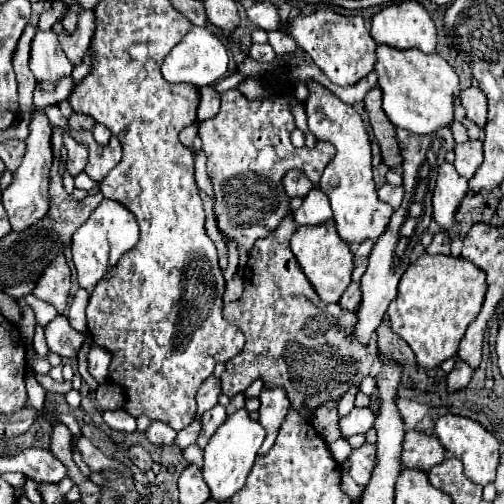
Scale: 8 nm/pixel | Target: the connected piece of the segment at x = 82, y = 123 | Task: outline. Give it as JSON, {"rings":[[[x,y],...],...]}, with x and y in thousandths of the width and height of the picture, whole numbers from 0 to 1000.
{"rings":[[[145,224],[145,228],[137,232],[137,248],[141,248],[141,256],[157,256],[157,260],[165,260],[165,256],[185,256],[188,240],[185,240],[181,232],[165,228],[165,224]]]}

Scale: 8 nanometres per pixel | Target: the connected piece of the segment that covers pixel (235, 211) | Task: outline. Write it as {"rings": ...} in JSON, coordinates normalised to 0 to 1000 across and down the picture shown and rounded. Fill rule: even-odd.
{"rings":[[[534,173],[534,181],[538,181],[538,188],[530,196],[502,196],[502,200],[494,200],[486,188],[478,188],[466,177],[446,181],[446,185],[438,185],[435,224],[423,236],[395,244],[395,272],[403,280],[403,300],[411,308],[411,343],[419,347],[423,383],[427,383],[423,423],[431,435],[435,462],[450,478],[462,478],[470,486],[474,534],[486,534],[490,510],[494,510],[506,478],[530,470],[554,446],[554,438],[562,438],[562,431],[569,431],[577,423],[573,391],[558,363],[562,347],[577,335],[597,335],[629,367],[641,335],[665,308],[665,292],[649,288],[645,280],[629,280],[621,296],[581,292],[573,268],[585,256],[585,236],[577,224],[573,188],[569,188],[569,181],[558,181],[550,173]]]}

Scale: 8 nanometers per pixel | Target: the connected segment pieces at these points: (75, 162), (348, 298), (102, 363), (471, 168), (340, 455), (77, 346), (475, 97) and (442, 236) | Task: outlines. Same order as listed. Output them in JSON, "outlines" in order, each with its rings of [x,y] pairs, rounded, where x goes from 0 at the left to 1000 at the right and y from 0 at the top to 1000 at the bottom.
{"outlines":[[[[133,262],[125,264],[125,284],[133,288],[133,300],[137,300],[129,335],[137,339],[141,351],[153,351],[153,347],[165,339],[169,323],[173,323],[173,292],[169,292],[165,284],[145,280],[145,276],[133,268]]],[[[696,558],[692,573],[681,581],[673,605],[692,617],[704,617],[712,609],[712,558]]],[[[181,681],[177,700],[173,700],[173,724],[177,724],[177,740],[181,740],[196,760],[212,756],[216,720],[220,720],[220,700],[212,700],[212,692]]],[[[931,276],[903,292],[903,335],[915,351],[931,355],[958,319],[958,284],[950,276]]],[[[681,867],[661,875],[661,879],[653,879],[653,895],[657,895],[657,903],[661,903],[661,911],[669,919],[681,919],[681,911],[688,911],[696,903],[696,887]]],[[[117,625],[89,649],[89,673],[93,673],[97,696],[105,696],[121,708],[133,708],[133,712],[149,712],[153,700],[161,696],[165,677],[173,673],[173,665],[161,657],[149,657],[137,645],[133,629]]],[[[938,169],[923,181],[915,181],[915,200],[919,200],[919,212],[927,220],[927,232],[946,248],[946,252],[962,252],[962,240],[966,240],[966,192],[958,188],[958,181]]],[[[871,458],[871,462],[859,466],[859,478],[855,478],[855,486],[847,490],[847,502],[851,502],[851,506],[867,506],[867,502],[883,506],[883,502],[891,502],[891,482],[895,482],[891,462],[887,462],[887,458]]]]}

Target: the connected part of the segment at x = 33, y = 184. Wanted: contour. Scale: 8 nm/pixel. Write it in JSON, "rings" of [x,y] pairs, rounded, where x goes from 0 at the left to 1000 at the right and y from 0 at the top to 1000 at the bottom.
{"rings":[[[65,224],[65,240],[58,248],[58,272],[50,276],[54,300],[42,331],[26,347],[26,363],[6,379],[6,411],[14,415],[14,431],[26,458],[46,458],[81,438],[97,415],[97,339],[105,327],[101,304],[101,248],[93,228]]]}

